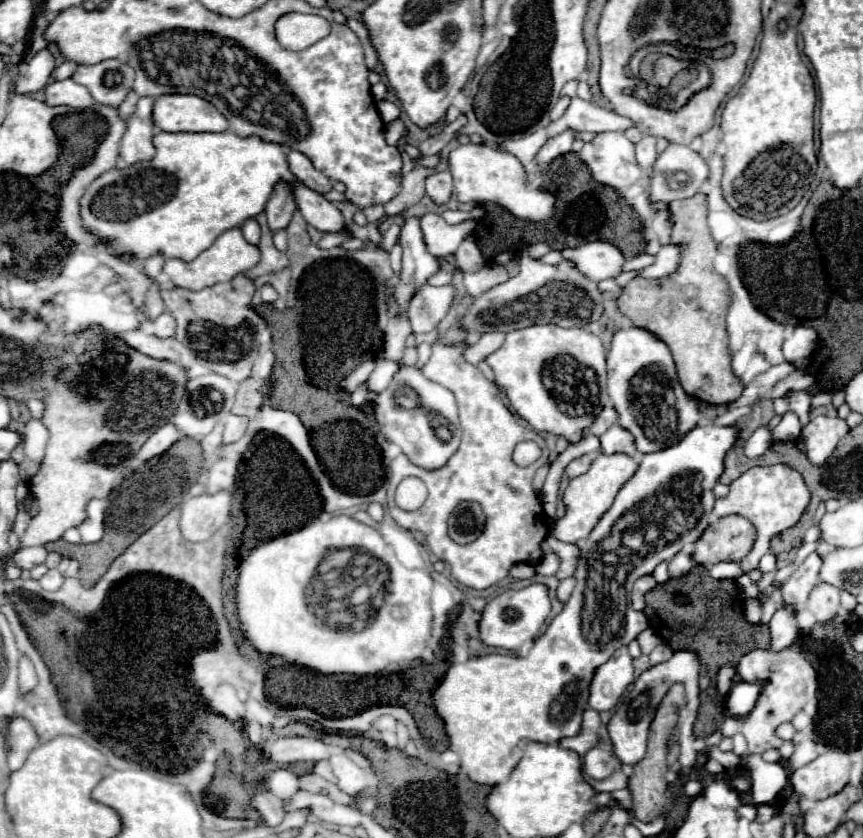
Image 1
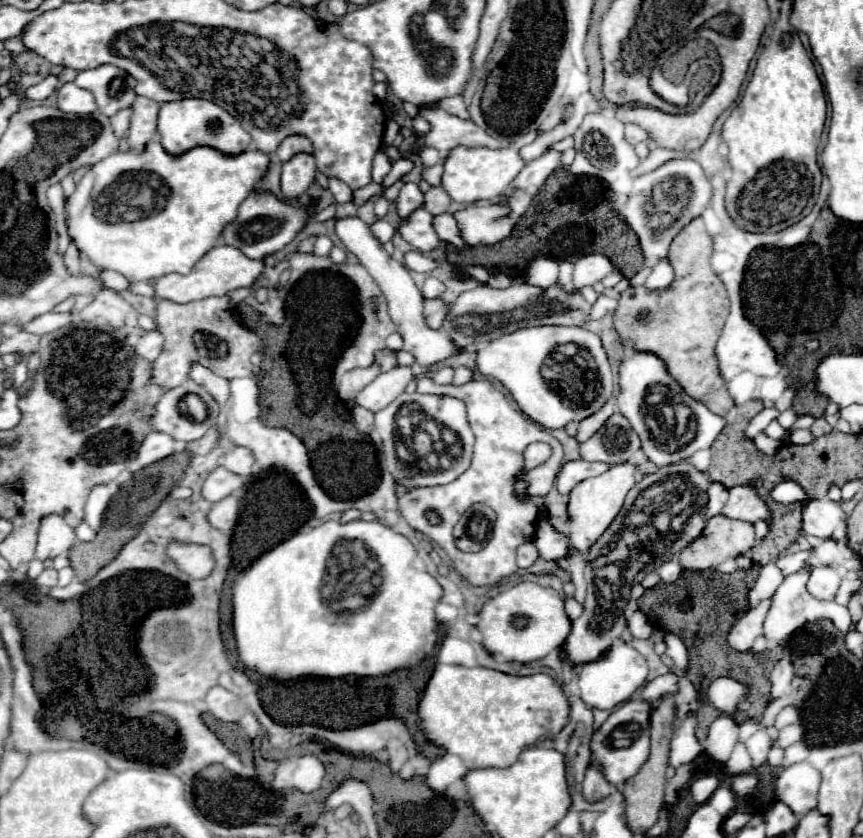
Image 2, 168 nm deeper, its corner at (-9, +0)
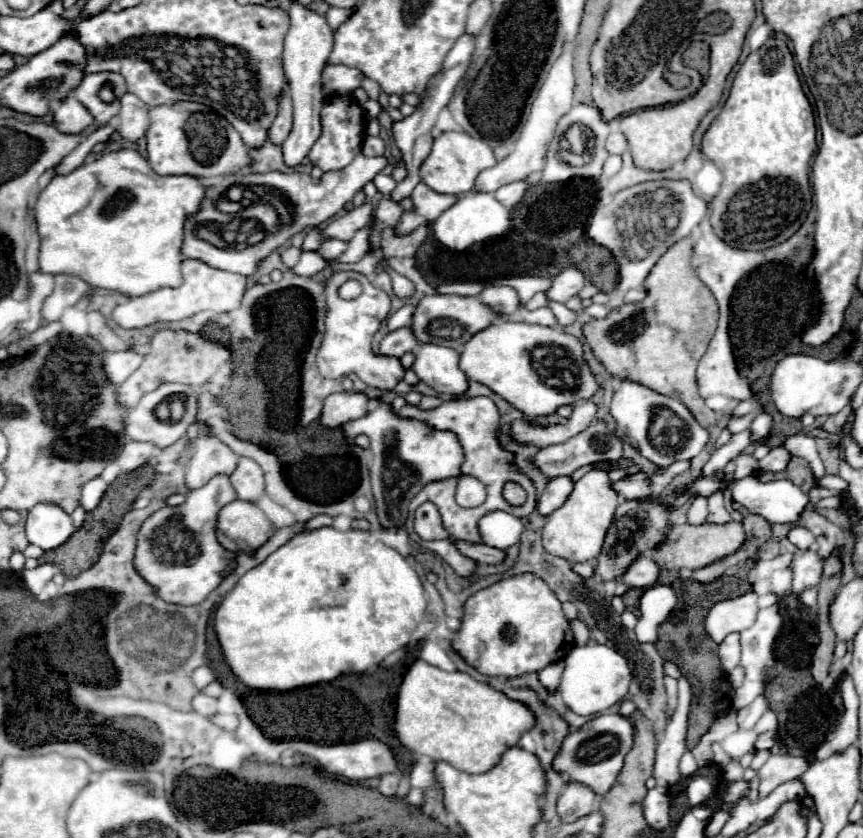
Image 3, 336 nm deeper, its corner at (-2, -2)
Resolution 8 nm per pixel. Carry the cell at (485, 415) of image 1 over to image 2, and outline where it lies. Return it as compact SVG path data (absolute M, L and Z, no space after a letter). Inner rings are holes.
M421 378L417 384L417 392L425 394L449 394L455 398L461 398L467 406L467 418L471 424L475 438L475 450L473 450L473 460L471 466L455 478L453 482L445 486L417 486L409 492L397 490L397 504L407 520L407 524L421 532L423 536L431 538L435 544L439 544L445 554L451 558L455 570L473 586L493 586L499 584L503 578L511 576L517 572L515 564L515 554L517 546L531 542L535 538L535 522L539 518L539 508L529 500L533 494L547 494L551 486L555 484L555 478L561 470L561 460L563 460L563 448L557 438L553 438L545 428L541 428L537 422L527 422L519 410L515 410L505 394L497 390L489 380L469 380L465 384L435 384L431 378ZM531 442L547 442L553 448L551 458L541 464L539 468L525 470L523 468L523 450ZM525 470L525 494L527 498L519 498L515 494L515 482L517 476ZM481 502L487 504L495 510L497 514L497 540L491 540L485 550L467 554L455 548L451 542L451 526L455 524L455 516L451 508L469 508L471 504ZM427 512L435 512L439 516L439 524L431 524L427 520Z

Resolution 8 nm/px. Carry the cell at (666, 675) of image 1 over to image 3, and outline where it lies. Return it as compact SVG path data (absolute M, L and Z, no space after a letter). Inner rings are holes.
M620 714L598 716L586 722L580 730L570 732L566 740L562 740L558 756L554 756L554 770L560 774L568 774L572 782L586 784L594 794L606 794L612 788L618 772L622 770L624 756L632 748L632 736L634 728L628 718Z

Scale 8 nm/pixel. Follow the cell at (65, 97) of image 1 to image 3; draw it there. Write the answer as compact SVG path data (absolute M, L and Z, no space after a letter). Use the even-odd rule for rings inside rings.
M66 98L54 112L54 126L64 134L82 134L94 124L94 118L78 100Z

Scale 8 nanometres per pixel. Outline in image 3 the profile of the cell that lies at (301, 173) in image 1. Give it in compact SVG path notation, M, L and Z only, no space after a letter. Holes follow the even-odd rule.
M282 90L280 100L278 100L278 114L276 114L268 134L274 144L282 144L286 140L286 136L290 134L290 128L292 128L292 100L288 96L288 90Z

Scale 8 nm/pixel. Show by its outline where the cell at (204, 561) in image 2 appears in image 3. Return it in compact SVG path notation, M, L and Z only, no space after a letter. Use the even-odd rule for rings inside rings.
M214 476L202 488L190 490L186 500L184 500L184 504L180 504L180 506L164 506L160 510L156 510L148 520L142 522L142 526L138 530L138 542L136 542L136 554L134 554L134 570L142 576L142 580L146 580L146 584L150 584L154 588L158 598L162 598L164 602L170 602L170 604L180 604L180 606L200 604L200 602L204 602L208 598L208 594L212 590L216 590L220 586L220 582L230 572L236 570L236 556L234 556L234 552L226 550L218 542L218 536L216 536L218 512L220 512L222 506L226 506L228 502L234 502L234 500L236 500L236 492L234 492L228 476ZM186 532L194 534L194 540L198 542L198 548L200 548L200 554L194 556L194 558L188 558L188 548L186 548L186 542L182 540L186 536Z

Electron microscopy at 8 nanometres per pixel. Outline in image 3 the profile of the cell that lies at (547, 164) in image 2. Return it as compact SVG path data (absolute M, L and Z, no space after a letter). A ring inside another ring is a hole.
M520 180L520 182L512 182L512 184L502 186L500 190L494 192L494 196L500 204L506 204L506 208L514 208L522 200L526 188L528 188L528 184L524 180Z

